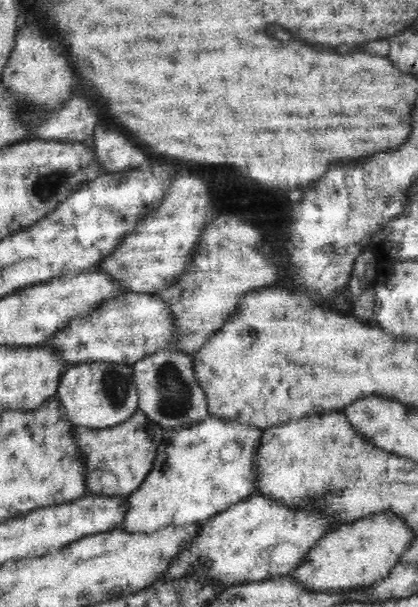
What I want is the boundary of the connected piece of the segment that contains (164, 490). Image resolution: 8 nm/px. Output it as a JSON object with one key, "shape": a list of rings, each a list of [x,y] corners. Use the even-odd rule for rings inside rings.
{"shape":[[[210,415],[182,431],[175,429],[172,433],[172,428],[164,429],[164,441],[158,447],[153,469],[142,485],[127,497],[127,513],[117,529],[128,533],[149,534],[166,526],[200,525],[254,494],[258,478],[256,455],[262,433],[260,428]]]}

